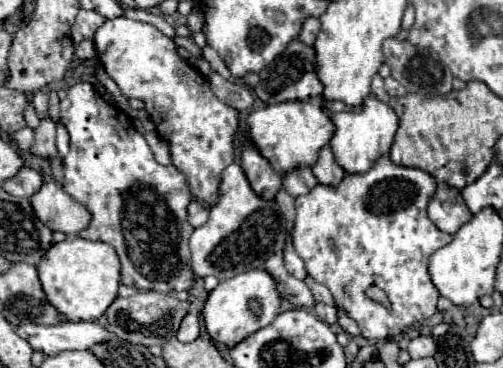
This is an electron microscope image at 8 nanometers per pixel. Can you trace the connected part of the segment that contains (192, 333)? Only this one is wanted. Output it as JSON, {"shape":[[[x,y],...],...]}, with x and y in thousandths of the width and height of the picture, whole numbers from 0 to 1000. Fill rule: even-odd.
{"shape":[[[374,851],[366,867],[362,867],[362,883],[354,894],[354,910],[350,910],[362,932],[378,932],[386,921],[398,916],[398,867],[382,851]]]}

